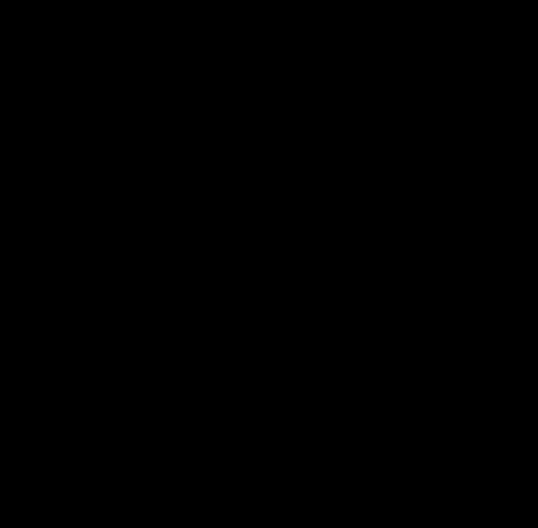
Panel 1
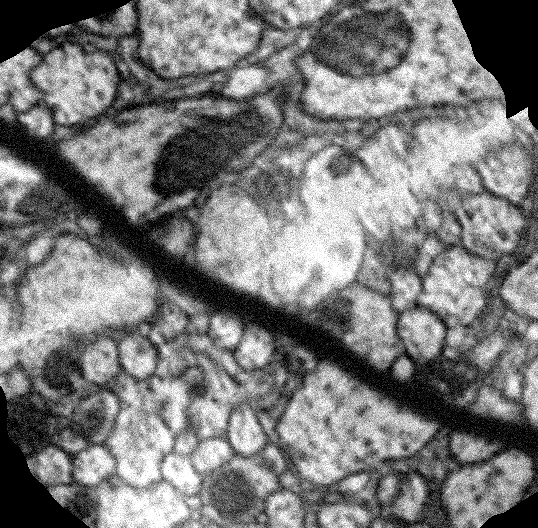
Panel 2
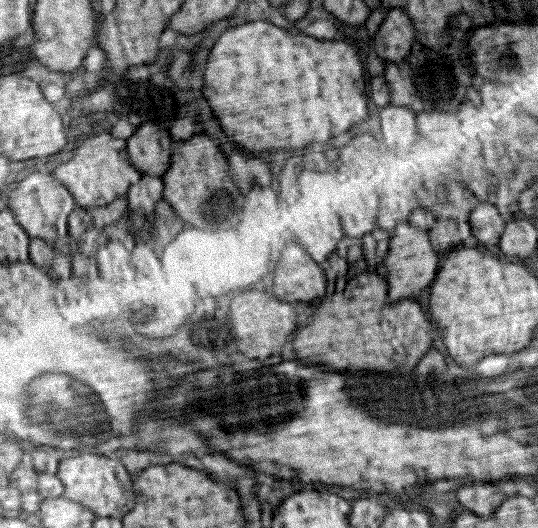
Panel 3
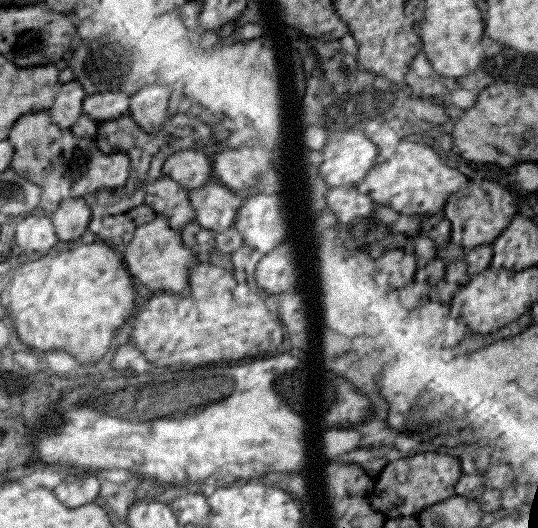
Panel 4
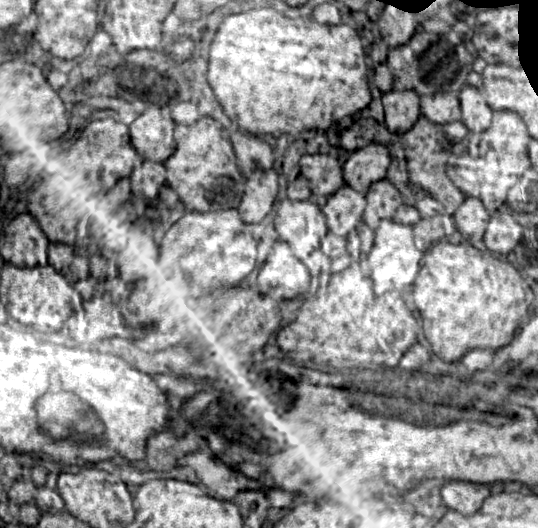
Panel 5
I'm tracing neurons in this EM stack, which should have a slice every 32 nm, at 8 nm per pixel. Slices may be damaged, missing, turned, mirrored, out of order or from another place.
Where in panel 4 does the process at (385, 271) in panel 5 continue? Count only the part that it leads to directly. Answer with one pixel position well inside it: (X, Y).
(156, 257)

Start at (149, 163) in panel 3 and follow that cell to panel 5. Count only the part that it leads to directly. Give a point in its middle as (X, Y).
(152, 136)

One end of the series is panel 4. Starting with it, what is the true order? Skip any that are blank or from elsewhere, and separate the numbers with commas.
4, 2, 3, 5

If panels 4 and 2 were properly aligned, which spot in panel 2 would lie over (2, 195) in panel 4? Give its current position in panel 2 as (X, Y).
(87, 420)

